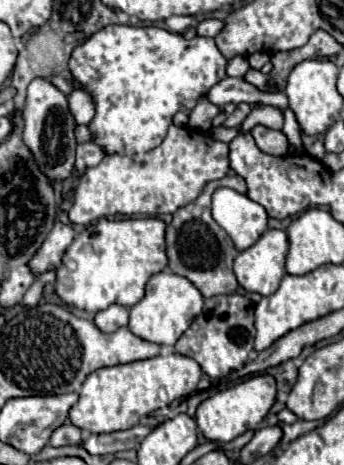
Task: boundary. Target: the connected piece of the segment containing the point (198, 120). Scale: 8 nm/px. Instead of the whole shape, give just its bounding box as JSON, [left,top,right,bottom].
[189,96,219,132]

